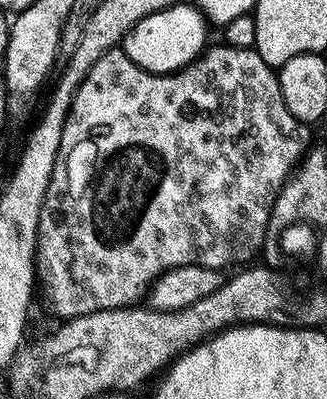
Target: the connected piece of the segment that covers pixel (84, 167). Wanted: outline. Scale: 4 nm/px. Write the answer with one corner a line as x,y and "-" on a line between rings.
225,43
218,45
211,44
195,61
178,70
177,73
148,73
145,72
136,63
132,63
132,59
121,48
110,49
104,56
100,58
92,67
92,71
88,71
88,75
84,79
84,83
80,83
80,87
76,91
76,95
72,99
72,107
66,116
64,123
64,135
60,135
60,151
56,155
56,167
52,171
52,179
48,183
48,191
46,198
42,204
42,214
38,220
38,248
36,250
36,269
38,277
46,297
53,309
61,320
70,320
80,315
94,314
100,310
112,310
127,308
137,304
141,296
142,298
149,292
160,274
174,270
178,266
198,265
208,266
210,269
225,269
228,265
242,265
250,260
257,252
263,250
266,242
267,227
270,225
270,212
274,206
274,201
278,197
278,193
282,190
283,183
289,179
290,174
294,172
299,161
306,156
311,148
310,133
303,122
296,119
296,115
292,115
292,111
288,111
288,103
284,103
284,95
280,95
280,83
278,82
277,72
268,63
264,63
264,59
260,59
258,50
255,48
242,48
240,46
230,46

